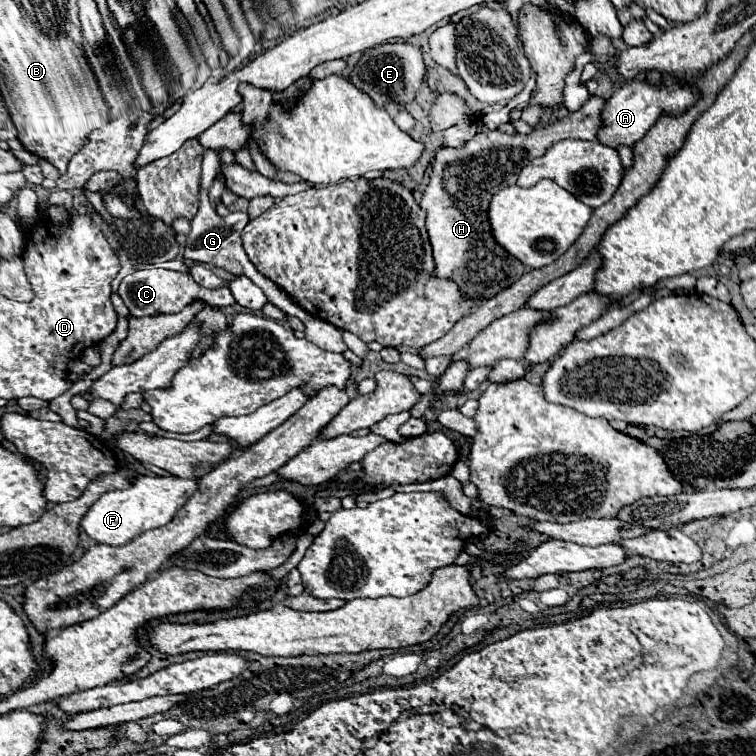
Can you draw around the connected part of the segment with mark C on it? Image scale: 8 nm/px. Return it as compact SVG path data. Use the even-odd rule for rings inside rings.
M145 268L145 270L139 270L135 274L125 276L121 286L119 286L119 294L121 294L125 306L129 308L131 316L135 316L135 318L147 318L147 316L159 316L159 314L177 314L195 298L201 298L209 305L217 307L235 303L227 286L217 290L205 290L199 284L195 284L195 280L189 274L171 272L165 268Z

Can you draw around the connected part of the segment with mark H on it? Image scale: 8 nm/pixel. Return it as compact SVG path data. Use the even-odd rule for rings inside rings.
M591 96L581 110L571 112L545 128L535 128L531 134L509 136L499 130L479 132L461 148L437 150L429 184L421 198L421 208L427 212L427 232L433 246L435 274L439 274L439 278L453 278L469 298L491 298L499 290L511 286L525 272L525 266L511 258L491 238L487 222L491 196L497 190L515 184L523 166L533 158L543 156L555 142L567 138L595 140L603 106L603 98Z

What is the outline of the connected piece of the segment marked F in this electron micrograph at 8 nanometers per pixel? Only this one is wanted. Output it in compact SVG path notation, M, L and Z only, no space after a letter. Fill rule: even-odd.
M153 474L139 476L129 484L129 488L103 494L81 520L81 528L101 544L111 544L111 546L127 544L145 530L165 526L197 488L199 488L199 478L153 476Z

